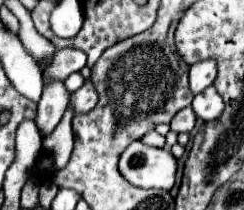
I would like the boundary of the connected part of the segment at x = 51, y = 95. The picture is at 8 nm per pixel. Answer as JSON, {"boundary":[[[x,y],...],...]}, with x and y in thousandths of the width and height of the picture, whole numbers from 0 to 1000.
{"boundary":[[[213,376],[180,395],[172,462],[156,481],[156,557],[148,557],[148,595],[180,643],[197,643],[246,586],[279,510],[279,481],[287,481],[287,443],[262,386]]]}

